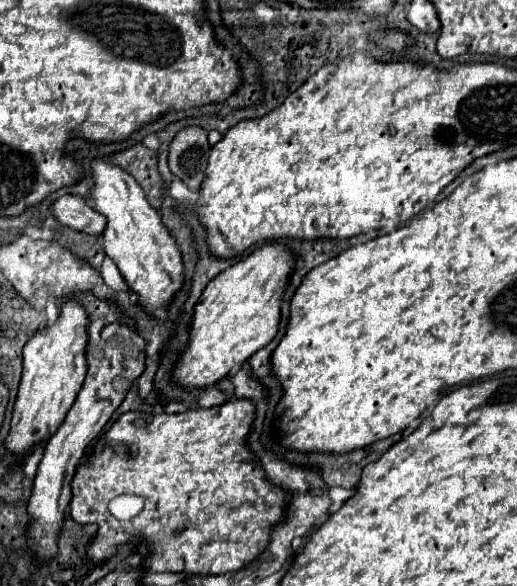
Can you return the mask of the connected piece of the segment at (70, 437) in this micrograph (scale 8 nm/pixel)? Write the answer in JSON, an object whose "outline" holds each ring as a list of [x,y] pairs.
{"outline":[[[127,322],[107,324],[101,330],[101,340],[87,350],[87,364],[87,378],[75,404],[69,408],[63,424],[45,446],[45,456],[39,464],[33,484],[33,496],[29,500],[29,514],[33,516],[33,524],[27,534],[37,546],[35,552],[37,556],[41,556],[41,560],[57,552],[57,532],[63,526],[63,514],[71,500],[71,480],[85,448],[103,430],[133,382],[145,370],[145,340]]]}

